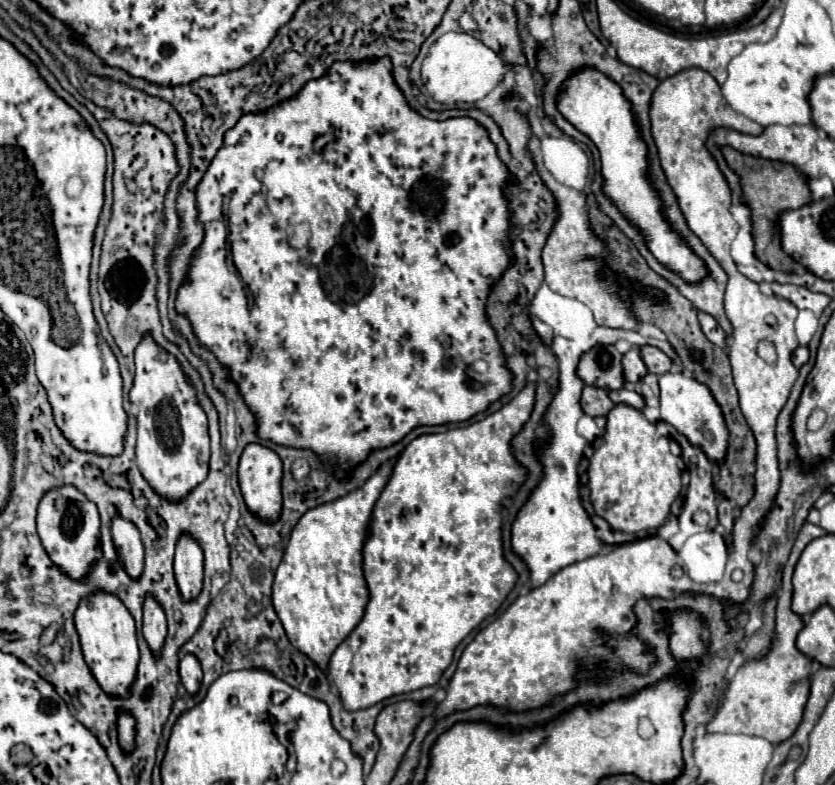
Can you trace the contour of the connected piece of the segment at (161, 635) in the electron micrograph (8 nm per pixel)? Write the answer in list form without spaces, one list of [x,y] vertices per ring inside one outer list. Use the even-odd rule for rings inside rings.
[[[151,596],[145,598],[143,636],[149,648],[153,648],[153,652],[161,652],[161,644],[165,644],[165,636],[167,636],[167,620],[165,620],[165,612]]]

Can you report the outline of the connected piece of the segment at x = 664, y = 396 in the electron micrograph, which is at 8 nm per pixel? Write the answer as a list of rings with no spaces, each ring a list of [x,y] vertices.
[[[673,372],[659,376],[659,386],[661,386],[661,420],[675,426],[677,432],[681,432],[691,444],[697,444],[697,448],[701,448],[711,462],[721,464],[727,456],[729,430],[725,424],[723,410],[713,398],[711,390],[705,384],[697,382],[695,378],[687,378],[683,374]]]

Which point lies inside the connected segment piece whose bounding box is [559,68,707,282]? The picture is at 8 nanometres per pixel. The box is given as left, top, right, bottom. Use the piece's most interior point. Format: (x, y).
(590, 101)

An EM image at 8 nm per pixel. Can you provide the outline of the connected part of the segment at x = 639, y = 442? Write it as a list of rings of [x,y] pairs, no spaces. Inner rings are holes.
[[[617,404],[607,414],[603,444],[595,450],[587,470],[595,512],[619,532],[635,534],[659,528],[681,492],[681,470],[677,462],[679,458],[671,454],[669,438],[659,436],[655,424],[647,422],[639,410]]]

